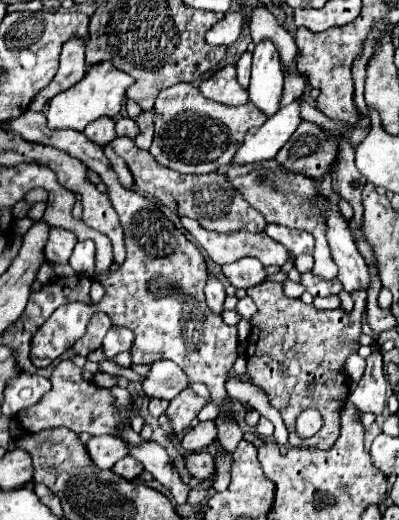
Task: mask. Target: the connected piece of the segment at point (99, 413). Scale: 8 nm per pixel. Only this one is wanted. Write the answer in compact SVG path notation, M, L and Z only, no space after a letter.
M72 360L60 362L52 372L50 382L52 390L36 406L30 406L28 410L24 410L24 414L16 416L26 432L42 432L46 428L64 426L76 434L88 432L92 436L100 436L116 434L116 424L120 420L130 422L128 414L114 406L114 398L110 396L110 392L106 388L98 388L94 382L84 380L82 370Z

